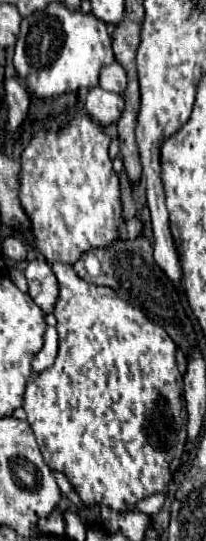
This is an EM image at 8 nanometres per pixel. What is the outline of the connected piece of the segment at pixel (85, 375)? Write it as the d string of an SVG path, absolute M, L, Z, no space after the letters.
M54 262L52 264L52 272L58 278L58 288L60 288L60 298L56 302L56 330L58 330L58 338L60 338L60 348L58 348L58 358L54 362L52 368L40 372L34 380L28 382L26 386L26 394L24 394L24 410L28 414L28 424L34 430L36 442L42 450L42 456L46 460L46 464L56 470L62 472L70 484L74 486L74 490L78 492L78 496L82 498L82 502L86 506L110 506L116 512L128 512L136 506L136 502L160 494L160 492L168 492L174 474L180 470L182 466L182 454L184 454L184 446L188 442L188 414L186 414L186 402L184 402L184 390L182 390L182 374L178 372L176 366L176 346L174 342L168 338L168 334L164 332L162 326L156 326L154 322L150 322L140 310L136 310L134 306L130 306L128 302L124 302L112 288L106 286L96 286L96 284L88 284L84 280L80 280L70 264L62 264L62 262Z

